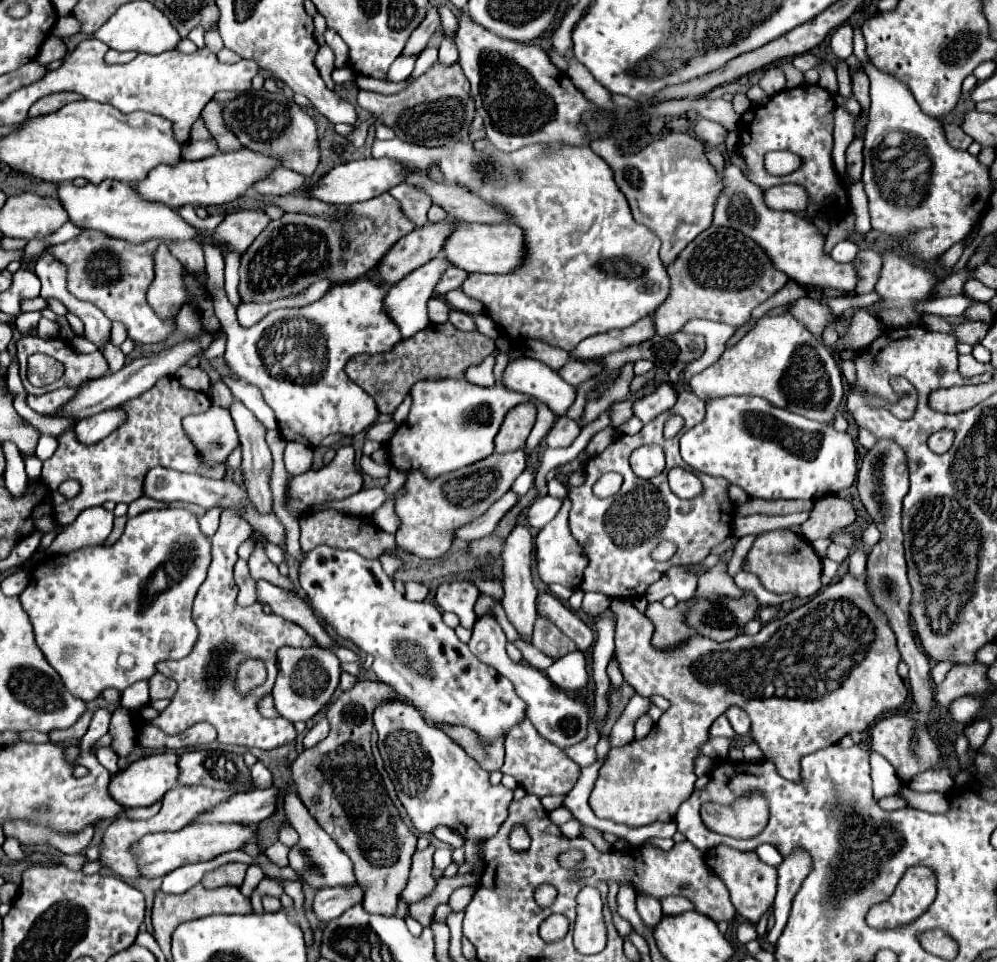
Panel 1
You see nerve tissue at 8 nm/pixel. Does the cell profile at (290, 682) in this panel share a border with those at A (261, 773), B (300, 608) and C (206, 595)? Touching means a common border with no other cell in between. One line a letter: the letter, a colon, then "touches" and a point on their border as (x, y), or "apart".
A: apart
B: touches (323, 647)
C: touches (276, 659)

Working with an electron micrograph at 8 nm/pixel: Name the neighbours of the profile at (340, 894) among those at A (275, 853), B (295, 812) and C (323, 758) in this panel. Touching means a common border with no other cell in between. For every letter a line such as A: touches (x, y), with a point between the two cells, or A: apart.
A: apart
B: touches (338, 886)
C: touches (364, 890)

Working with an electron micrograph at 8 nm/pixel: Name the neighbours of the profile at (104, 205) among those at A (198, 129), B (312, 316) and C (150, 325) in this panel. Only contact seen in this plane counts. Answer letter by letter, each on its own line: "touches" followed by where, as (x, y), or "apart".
A: apart
B: touches (224, 271)
C: touches (121, 238)

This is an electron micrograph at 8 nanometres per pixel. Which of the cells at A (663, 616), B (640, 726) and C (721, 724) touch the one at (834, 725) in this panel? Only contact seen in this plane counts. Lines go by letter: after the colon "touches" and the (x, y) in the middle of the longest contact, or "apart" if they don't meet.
A: touches (658, 646)
B: touches (646, 734)
C: touches (713, 722)

